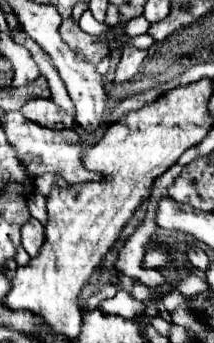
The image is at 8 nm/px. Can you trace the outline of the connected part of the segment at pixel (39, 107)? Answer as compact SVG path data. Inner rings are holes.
M33 98L33 100L29 100L29 102L25 102L21 106L21 114L25 118L31 118L37 124L43 124L43 126L49 126L49 128L57 128L57 130L73 128L73 124L75 124L73 116L61 112L53 98L47 98L47 100Z

